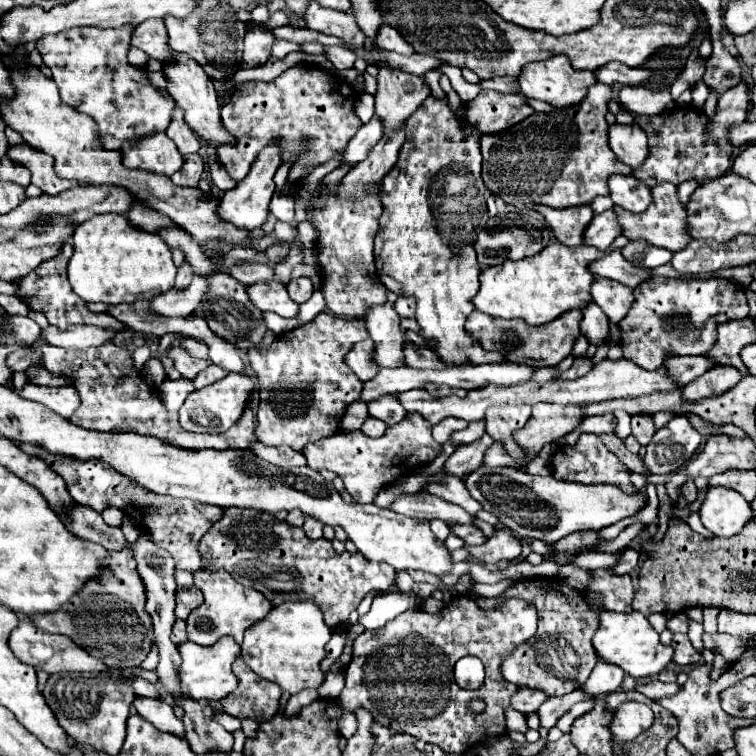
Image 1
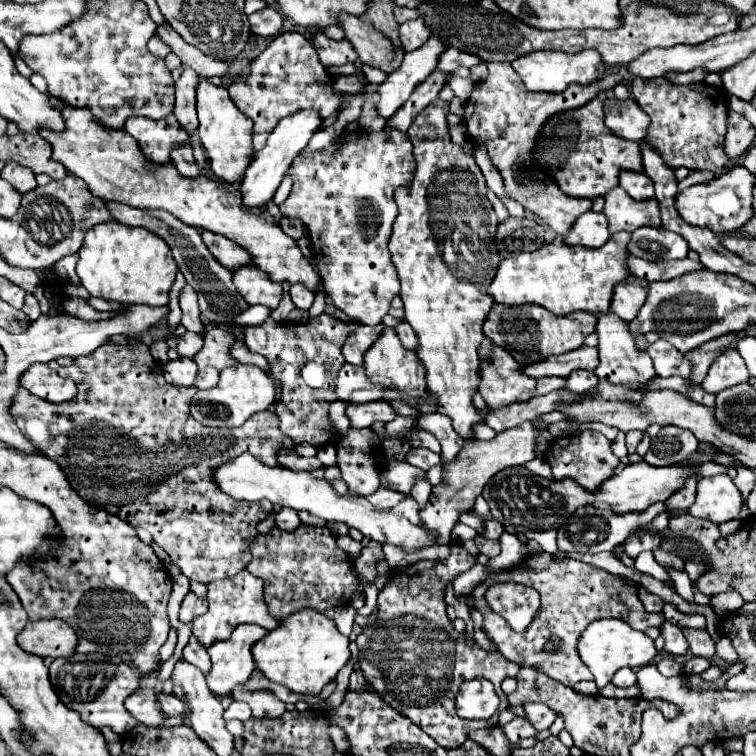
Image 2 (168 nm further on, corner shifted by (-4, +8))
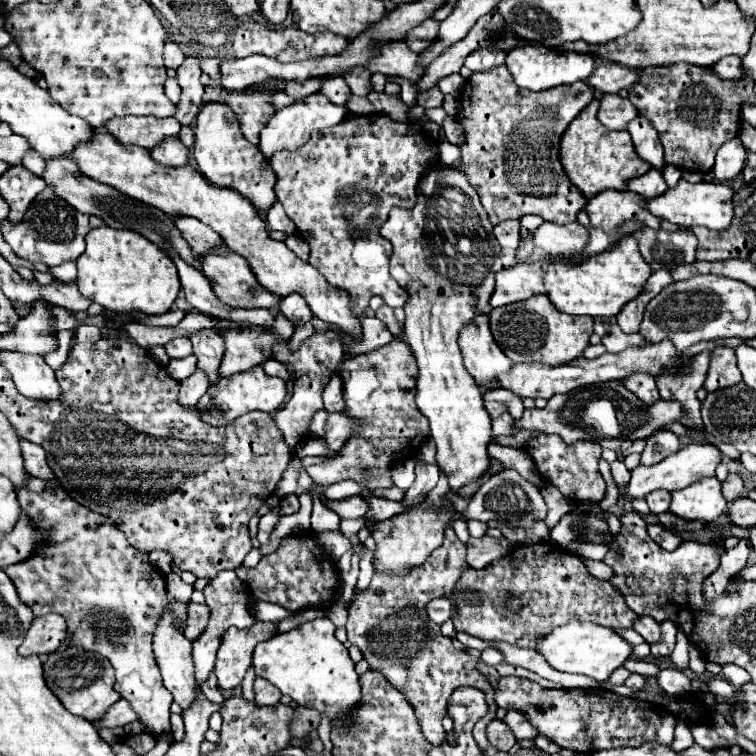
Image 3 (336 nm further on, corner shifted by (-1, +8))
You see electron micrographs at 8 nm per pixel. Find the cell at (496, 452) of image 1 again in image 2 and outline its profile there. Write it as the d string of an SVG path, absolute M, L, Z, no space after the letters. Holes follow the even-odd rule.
M525 421L513 429L507 429L503 433L497 433L493 441L473 441L465 443L457 457L449 461L443 469L443 481L433 487L433 495L429 503L419 511L421 523L427 531L435 533L435 543L437 545L449 545L451 543L451 531L459 521L461 513L469 513L473 509L475 499L481 495L485 483L501 469L507 467L517 467L535 457L533 447L535 447L535 435L537 431L533 429L531 421Z

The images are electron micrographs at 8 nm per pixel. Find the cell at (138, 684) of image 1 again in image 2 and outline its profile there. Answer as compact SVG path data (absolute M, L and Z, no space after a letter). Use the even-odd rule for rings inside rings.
M161 693L159 699L161 699L165 715L169 715L169 717L181 717L185 721L185 707L183 707L181 699L177 699L175 695L163 695L163 693Z

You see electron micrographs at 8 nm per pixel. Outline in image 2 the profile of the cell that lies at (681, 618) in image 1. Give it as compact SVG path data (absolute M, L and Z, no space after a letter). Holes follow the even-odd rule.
M533 553L521 565L499 571L497 575L489 577L485 583L473 589L473 599L475 607L483 615L481 629L505 659L515 661L519 665L541 667L545 675L569 687L579 681L593 681L591 671L585 667L585 663L581 663L581 657L577 655L577 635L581 635L581 631L589 623L597 619L621 618L633 629L645 631L647 627L659 627L665 621L661 613L647 613L637 597L637 587L627 585L621 577L573 559L555 561L549 553ZM499 581L513 581L539 591L541 609L525 633L515 633L505 623L505 619L501 619L489 609L485 601L485 591Z

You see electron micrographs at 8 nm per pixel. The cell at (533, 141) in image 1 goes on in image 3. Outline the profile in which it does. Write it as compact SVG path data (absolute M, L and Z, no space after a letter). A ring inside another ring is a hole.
M594 99L562 133L558 157L568 175L568 179L582 191L586 199L592 199L604 189L626 189L626 181L638 175L644 175L650 169L650 163L642 161L630 139L628 131L606 131L602 123L598 123L598 99Z

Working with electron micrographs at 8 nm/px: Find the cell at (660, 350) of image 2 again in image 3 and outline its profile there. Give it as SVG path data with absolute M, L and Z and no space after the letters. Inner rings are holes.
M594 319L594 331L600 335L602 345L606 347L608 353L620 353L624 347L644 347L648 345L646 339L642 339L640 333L626 335L616 319Z

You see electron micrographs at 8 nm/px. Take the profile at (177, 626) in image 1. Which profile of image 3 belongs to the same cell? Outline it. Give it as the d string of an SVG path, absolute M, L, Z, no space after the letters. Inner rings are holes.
M210 675L210 679L208 679L200 689L204 691L204 695L206 695L212 703L222 703L222 701L224 701L224 695L222 695L222 691L218 689L218 683L216 683L216 677L214 677L214 675Z

